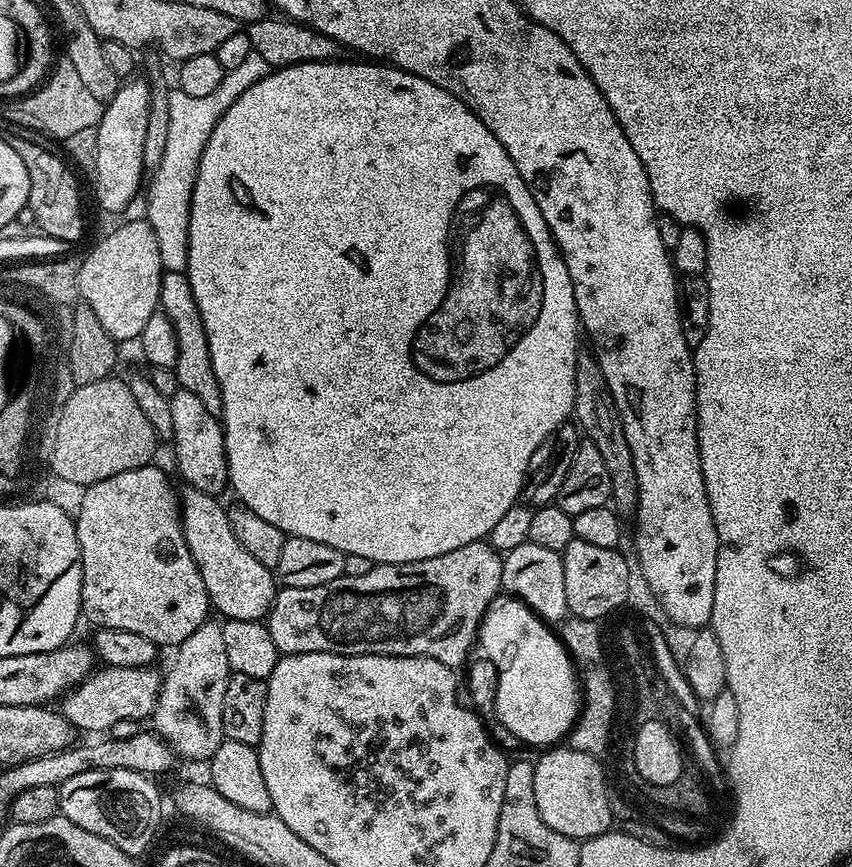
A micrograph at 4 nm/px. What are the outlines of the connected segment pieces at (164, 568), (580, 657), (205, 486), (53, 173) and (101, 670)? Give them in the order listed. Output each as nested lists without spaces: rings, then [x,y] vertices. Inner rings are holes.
[[[157,466],[126,470],[122,474],[114,474],[114,478],[106,478],[102,482],[94,482],[83,489],[84,497],[80,500],[80,509],[74,512],[78,546],[80,547],[80,562],[82,566],[82,590],[80,591],[80,610],[85,621],[89,620],[96,628],[113,628],[114,630],[130,630],[130,634],[142,634],[142,638],[150,638],[158,646],[172,644],[179,646],[198,626],[202,626],[210,616],[210,605],[206,586],[202,582],[202,574],[196,569],[194,558],[184,541],[184,527],[180,521],[182,507],[181,497],[172,489],[168,476]]]
[[[564,618],[559,621],[558,635],[561,644],[568,649],[568,654],[572,657],[572,663],[578,673],[578,684],[582,689],[582,707],[568,735],[572,737],[576,750],[598,752],[604,747],[607,739],[608,721],[612,715],[612,688],[609,684],[608,672],[605,672],[604,664],[601,664],[596,629],[586,620],[586,618],[579,618],[579,620],[569,621]]]
[[[181,390],[169,396],[168,401],[174,421],[170,444],[171,447],[176,447],[176,464],[186,480],[184,482],[191,488],[220,494],[223,488],[229,487],[223,423],[214,414],[210,414],[210,410],[206,410],[206,405],[202,403],[202,398],[198,398],[198,394]]]
[[[9,135],[7,141],[11,148],[18,150],[18,158],[26,162],[26,174],[30,174],[28,208],[30,213],[32,212],[31,219],[44,231],[45,236],[52,236],[54,239],[62,239],[75,245],[84,232],[84,212],[80,209],[80,188],[76,185],[77,173],[69,167],[63,155],[55,156],[50,149],[35,144],[40,142],[27,135],[16,135],[20,136]]]
[[[130,666],[97,667],[81,684],[76,685],[71,692],[59,701],[59,711],[72,723],[73,729],[80,731],[81,728],[84,732],[100,732],[96,734],[107,733],[116,722],[126,719],[147,721],[158,702],[158,694],[160,693],[162,676],[159,671],[156,673],[156,670],[152,666],[137,666],[135,668]]]

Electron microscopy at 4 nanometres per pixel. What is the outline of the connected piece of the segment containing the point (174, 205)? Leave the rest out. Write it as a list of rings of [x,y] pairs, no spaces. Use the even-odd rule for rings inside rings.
[[[257,52],[250,53],[246,62],[234,66],[234,70],[224,73],[221,84],[203,98],[193,98],[179,90],[168,93],[170,102],[170,131],[166,138],[166,150],[162,153],[162,162],[154,170],[156,181],[152,184],[152,197],[148,200],[148,225],[154,230],[154,238],[158,238],[158,254],[162,258],[165,272],[187,272],[188,255],[190,254],[190,206],[192,191],[198,174],[198,166],[202,158],[202,150],[206,150],[206,142],[218,126],[222,114],[254,86],[262,78],[268,76],[270,69],[266,58]]]

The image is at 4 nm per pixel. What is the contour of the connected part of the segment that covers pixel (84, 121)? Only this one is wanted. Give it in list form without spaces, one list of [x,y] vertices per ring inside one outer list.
[[[60,58],[39,87],[13,99],[9,104],[12,105],[8,108],[8,120],[20,127],[17,129],[37,132],[32,134],[37,137],[49,136],[52,140],[63,142],[70,134],[80,133],[90,127],[97,128],[104,113],[105,101],[94,98],[93,92],[82,83],[80,75],[74,70],[74,62]]]

